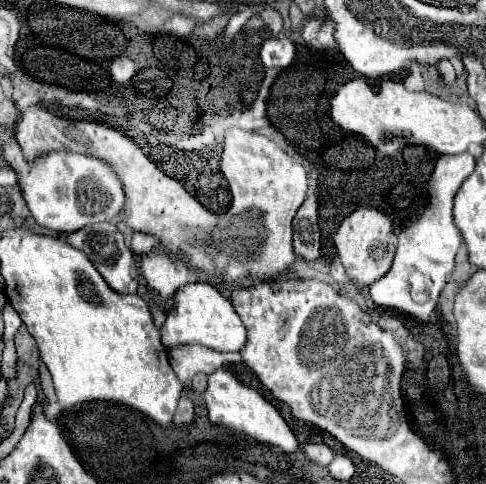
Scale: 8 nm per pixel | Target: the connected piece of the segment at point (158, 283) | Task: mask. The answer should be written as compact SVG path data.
M165 254L141 256L141 274L147 282L149 292L163 302L165 310L171 308L171 296L179 286L199 280L199 274L185 262L173 262Z

